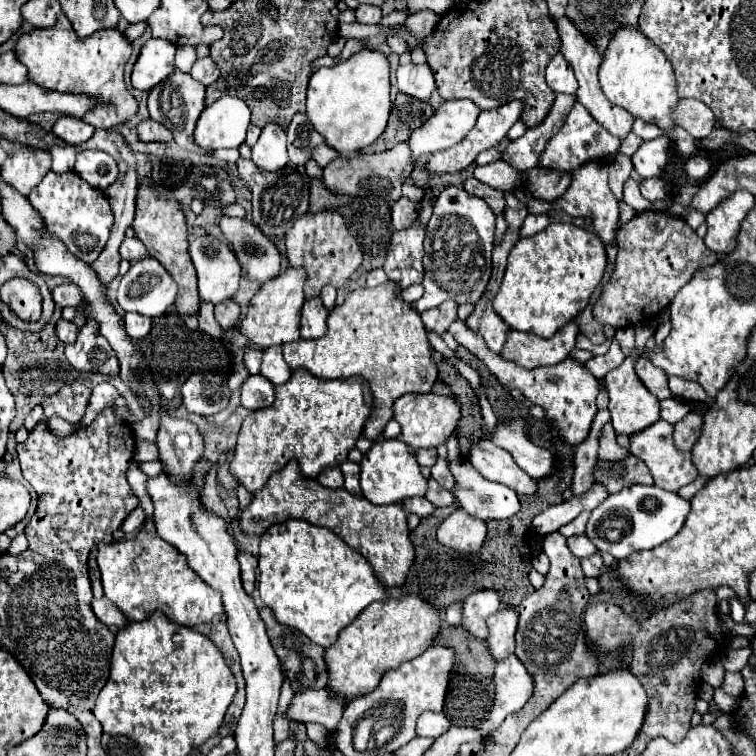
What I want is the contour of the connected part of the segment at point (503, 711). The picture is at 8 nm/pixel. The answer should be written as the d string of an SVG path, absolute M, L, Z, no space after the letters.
M516 655L506 657L494 671L494 707L482 723L482 731L490 733L508 717L518 713L532 695L532 679Z

